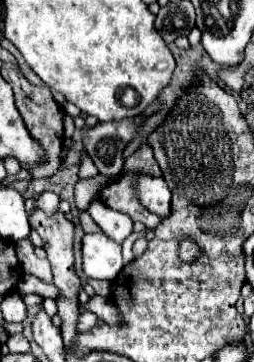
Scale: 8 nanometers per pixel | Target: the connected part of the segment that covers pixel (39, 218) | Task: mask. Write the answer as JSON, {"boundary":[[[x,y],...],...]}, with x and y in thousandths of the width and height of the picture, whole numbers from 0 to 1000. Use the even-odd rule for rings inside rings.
{"boundary":[[[138,575],[130,591],[114,597],[114,619],[130,635],[146,635],[146,646],[169,657],[177,669],[177,691],[193,702],[193,724],[201,724],[201,740],[209,740],[209,785],[240,801],[240,823],[224,829],[224,845],[232,845],[232,873],[248,878],[248,895],[240,895],[240,917],[248,917],[248,939],[256,939],[256,956],[280,950],[280,939],[303,928],[303,912],[295,912],[295,895],[303,895],[303,873],[311,873],[311,834],[303,834],[303,807],[319,801],[319,773],[311,762],[295,757],[287,746],[287,619],[256,602],[248,586],[224,586],[224,591],[177,591],[169,580]]]}

